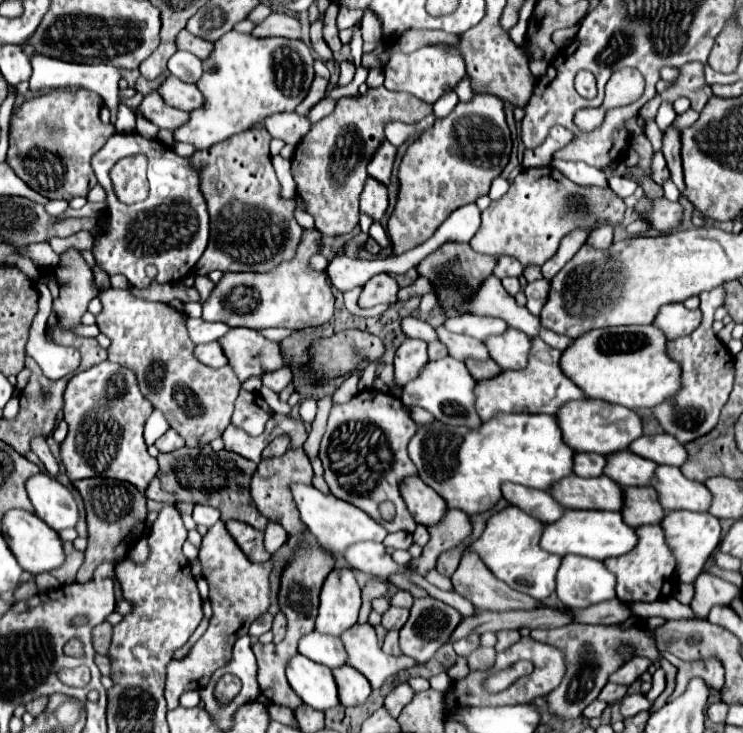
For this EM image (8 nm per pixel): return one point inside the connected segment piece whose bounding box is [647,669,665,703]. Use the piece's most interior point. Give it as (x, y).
(658, 677)

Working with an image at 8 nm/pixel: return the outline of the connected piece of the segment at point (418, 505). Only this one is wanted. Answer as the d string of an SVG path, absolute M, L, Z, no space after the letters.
M419 477L417 479L407 479L401 487L403 499L407 503L407 509L411 511L413 519L419 525L433 527L437 525L445 513L447 513L447 503L441 495L437 495L431 487L427 487Z

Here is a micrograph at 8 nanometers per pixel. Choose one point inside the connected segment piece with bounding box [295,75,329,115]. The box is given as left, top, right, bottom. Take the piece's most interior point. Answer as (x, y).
(319, 86)

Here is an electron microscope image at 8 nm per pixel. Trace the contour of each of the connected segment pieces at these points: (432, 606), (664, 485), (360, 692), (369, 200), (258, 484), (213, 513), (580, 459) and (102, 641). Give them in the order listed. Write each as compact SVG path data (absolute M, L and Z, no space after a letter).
M433 597L415 599L415 603L411 607L411 617L403 625L403 629L399 631L399 647L401 647L401 651L405 655L413 657L417 661L417 665L427 663L433 657L433 653L451 639L455 627L459 625L459 615L461 613L455 607L451 607L451 605L443 603L443 601L437 601Z
M659 465L651 485L657 489L665 511L709 511L713 501L711 491L703 483L687 479L679 467Z
M343 665L343 667L335 669L333 675L335 675L337 687L339 687L341 705L345 705L345 707L363 705L367 701L367 697L371 695L369 681L357 669Z
M367 179L367 187L361 195L361 213L369 215L373 221L381 221L387 207L387 187L383 187L383 183L377 183L375 179Z
M303 449L299 451L287 451L285 455L281 457L273 457L273 459L263 459L253 475L253 481L251 481L251 497L257 505L257 509L271 521L275 523L281 523L281 527L289 533L289 535L301 535L305 533L305 523L301 521L299 517L299 511L297 511L297 505L295 505L295 499L291 495L291 483L305 483L305 485L311 485L313 483L313 469L311 469L311 463L305 455Z
M195 505L193 509L193 519L197 525L203 527L213 527L219 521L219 511L213 507L205 507L205 505Z
M577 453L575 455L575 475L579 477L599 477L603 467L607 465L607 457L593 453Z
M109 621L95 627L93 639L95 639L95 649L99 655L109 655L107 651L111 647L111 631L113 631L113 625Z

